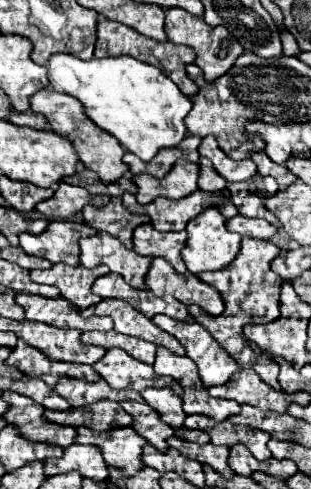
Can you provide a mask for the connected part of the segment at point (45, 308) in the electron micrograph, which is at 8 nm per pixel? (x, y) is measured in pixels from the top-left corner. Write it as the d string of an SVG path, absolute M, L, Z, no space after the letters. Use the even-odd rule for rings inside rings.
M17 295L17 305L25 309L27 321L47 323L61 329L79 329L79 331L111 331L113 319L109 317L89 317L83 319L71 303L59 299L41 299L39 295Z

